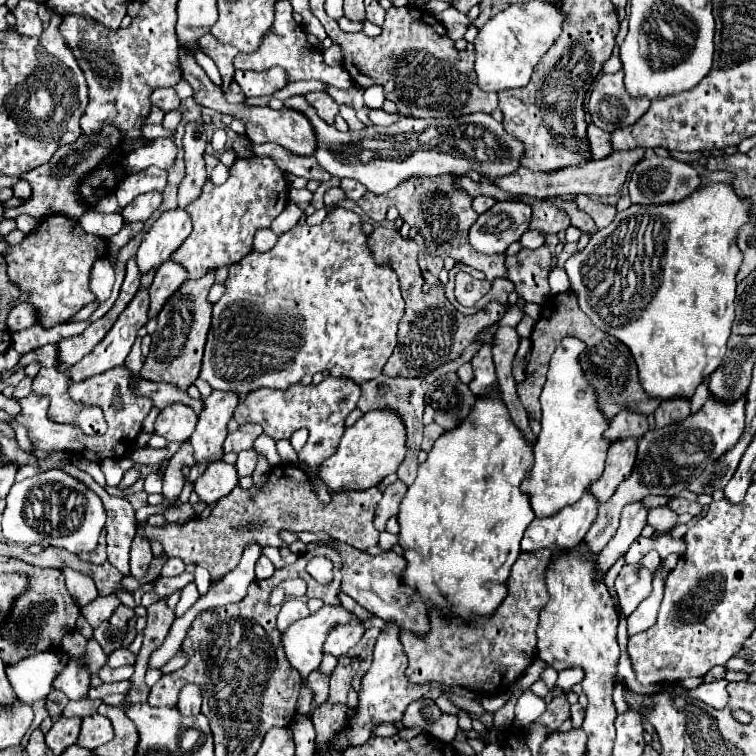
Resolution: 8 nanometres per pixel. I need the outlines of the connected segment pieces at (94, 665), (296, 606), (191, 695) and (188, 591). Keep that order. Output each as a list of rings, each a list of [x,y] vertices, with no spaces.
[[[90,639],[88,641],[88,663],[90,663],[90,669],[92,669],[92,675],[98,673],[98,669],[104,665],[104,651],[100,649],[100,645],[96,643],[96,639]]]
[[[288,599],[282,605],[280,615],[278,615],[278,631],[284,631],[290,623],[294,623],[298,619],[304,619],[308,615],[310,615],[310,611],[308,611],[308,607],[302,599]]]
[[[186,685],[180,691],[180,699],[178,699],[178,711],[182,715],[196,715],[200,713],[200,705],[202,705],[202,693],[198,685]]]
[[[194,582],[189,583],[184,589],[182,589],[180,600],[174,610],[176,618],[184,615],[199,597],[200,594]]]

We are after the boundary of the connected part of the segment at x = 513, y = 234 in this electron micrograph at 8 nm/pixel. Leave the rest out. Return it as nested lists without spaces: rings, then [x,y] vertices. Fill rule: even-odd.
[[[498,201],[470,227],[470,245],[486,255],[504,253],[530,227],[532,207],[524,201]]]

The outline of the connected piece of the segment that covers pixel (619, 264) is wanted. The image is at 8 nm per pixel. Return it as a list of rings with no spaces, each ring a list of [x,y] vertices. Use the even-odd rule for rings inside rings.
[[[716,183],[716,185],[710,185],[710,187],[698,189],[690,197],[686,197],[680,203],[674,203],[674,205],[630,205],[626,211],[618,213],[616,219],[606,229],[600,229],[590,239],[590,243],[586,245],[586,249],[582,253],[576,253],[566,261],[566,273],[572,281],[574,293],[578,295],[580,309],[592,319],[592,323],[600,331],[614,335],[618,341],[622,341],[632,351],[632,357],[638,365],[640,385],[642,385],[642,389],[646,391],[648,397],[656,397],[660,401],[678,399],[678,397],[690,399],[694,395],[696,387],[712,371],[716,371],[716,367],[722,363],[724,353],[726,353],[726,341],[730,337],[730,327],[732,327],[732,321],[734,321],[734,295],[736,295],[734,277],[736,277],[738,267],[742,263],[742,253],[736,247],[736,231],[738,231],[740,225],[744,225],[748,221],[748,207],[750,207],[750,201],[742,201],[740,197],[736,197],[732,185],[726,185],[726,183]]]

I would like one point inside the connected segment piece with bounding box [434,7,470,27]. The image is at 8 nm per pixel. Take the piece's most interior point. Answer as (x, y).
(450, 16)

